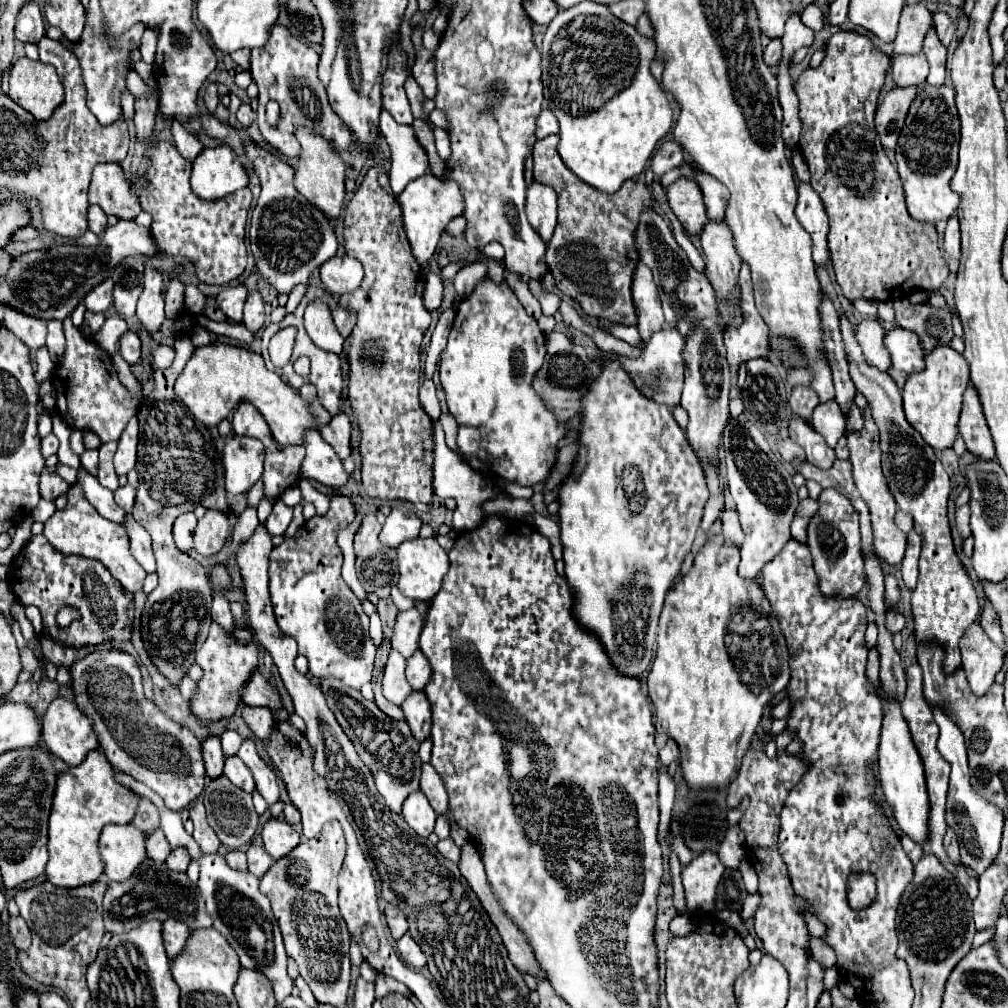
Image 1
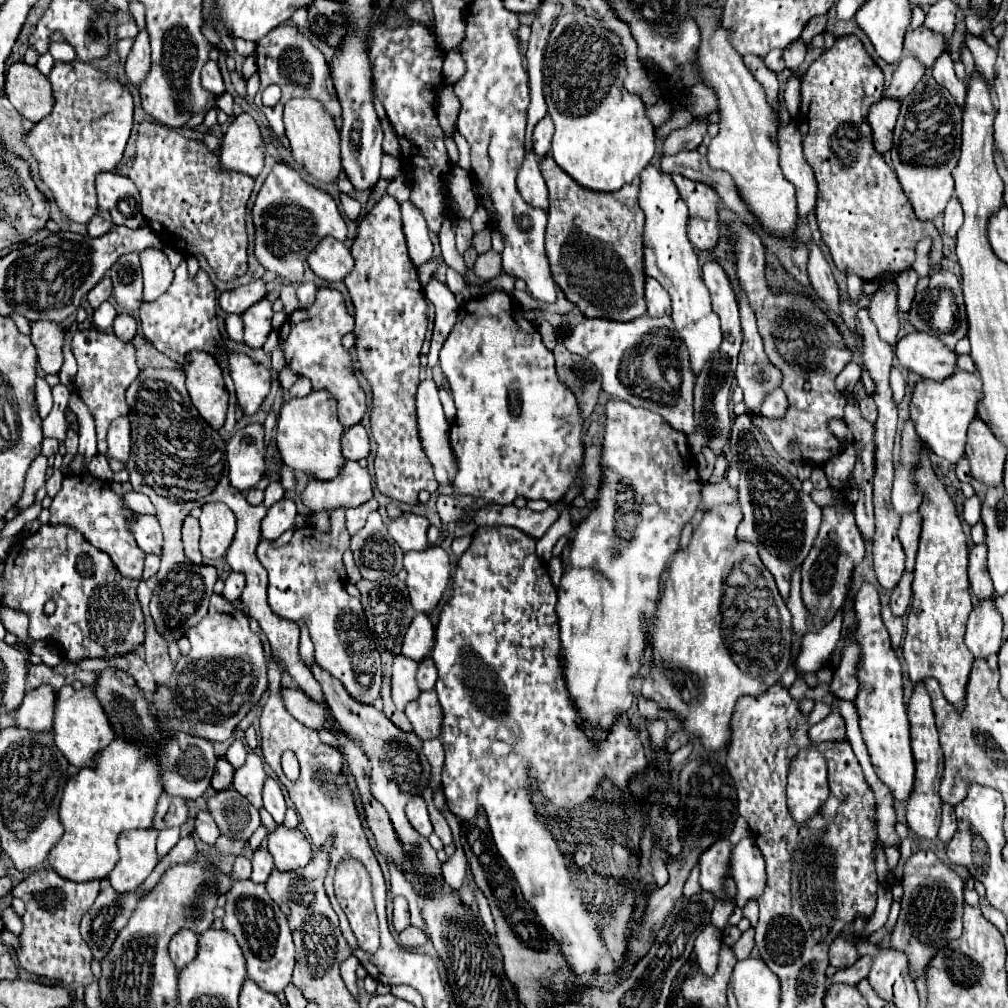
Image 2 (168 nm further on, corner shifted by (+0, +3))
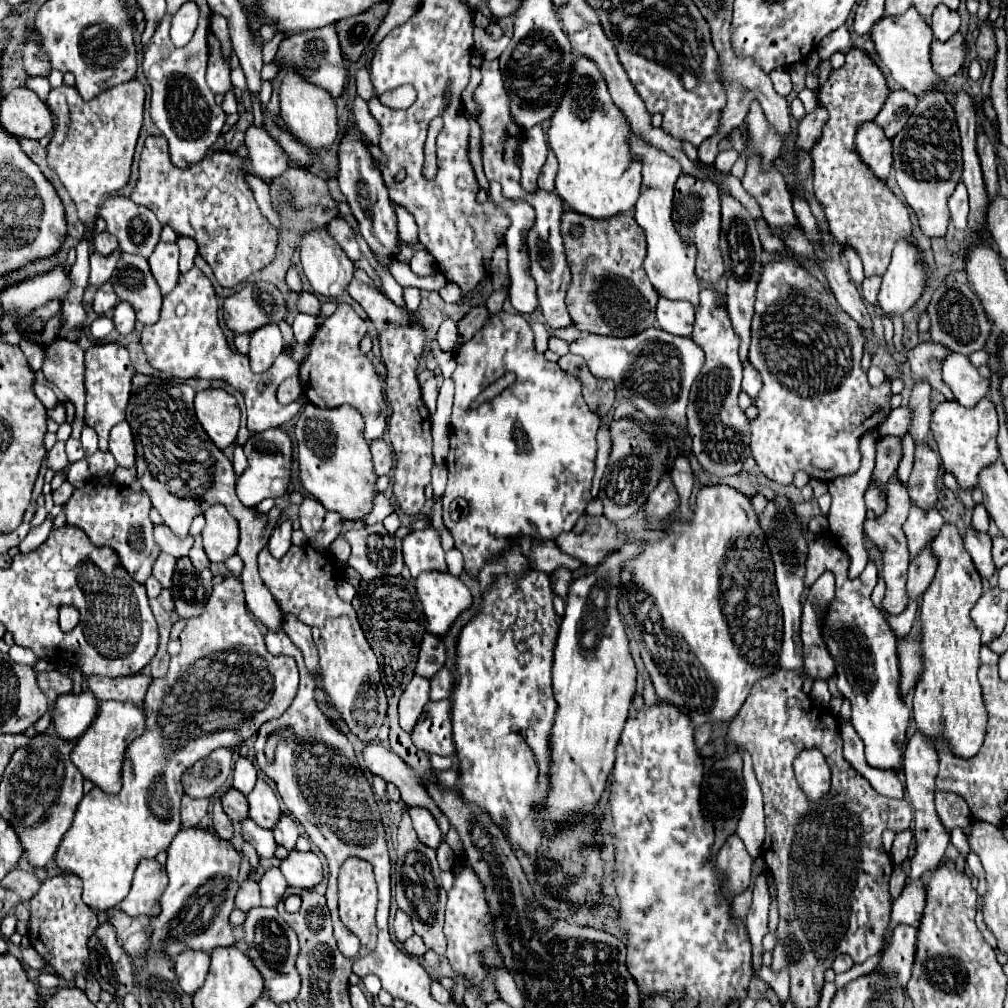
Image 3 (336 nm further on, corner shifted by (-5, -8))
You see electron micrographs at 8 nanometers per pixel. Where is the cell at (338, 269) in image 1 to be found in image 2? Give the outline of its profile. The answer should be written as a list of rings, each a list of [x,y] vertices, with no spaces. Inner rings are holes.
[[[324,237],[320,245],[316,245],[316,249],[308,255],[308,265],[320,279],[336,283],[344,281],[344,277],[354,269],[354,259],[344,243]]]

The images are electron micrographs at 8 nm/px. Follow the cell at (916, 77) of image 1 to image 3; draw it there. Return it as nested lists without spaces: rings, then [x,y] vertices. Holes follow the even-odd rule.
[[[895,90],[889,94],[883,110],[877,114],[875,122],[881,124],[881,128],[885,128],[885,134],[889,138],[893,138],[909,120],[911,112],[915,110],[919,98],[907,90]]]

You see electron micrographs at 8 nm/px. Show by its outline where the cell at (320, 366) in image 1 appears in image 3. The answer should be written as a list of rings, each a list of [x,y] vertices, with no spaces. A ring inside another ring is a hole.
[[[339,302],[335,314],[325,318],[315,336],[307,342],[309,354],[301,362],[299,380],[307,400],[319,408],[335,408],[341,404],[351,404],[353,408],[357,408],[365,422],[363,438],[371,442],[381,438],[381,434],[385,432],[389,408],[383,398],[383,382],[379,380],[375,366],[359,350],[359,342],[365,332],[365,322],[355,314],[355,310],[349,304]]]

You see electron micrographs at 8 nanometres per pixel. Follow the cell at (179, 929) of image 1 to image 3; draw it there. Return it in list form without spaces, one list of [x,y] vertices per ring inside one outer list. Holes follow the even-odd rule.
[[[185,948],[175,960],[175,972],[177,972],[179,984],[187,994],[193,994],[197,992],[197,988],[201,988],[201,984],[205,982],[207,970],[209,970],[209,952],[203,952],[203,950]]]

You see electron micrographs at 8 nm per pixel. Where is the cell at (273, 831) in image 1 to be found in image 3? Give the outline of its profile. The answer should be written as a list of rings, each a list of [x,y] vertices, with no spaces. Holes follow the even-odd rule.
[[[289,850],[289,856],[281,860],[281,872],[289,886],[315,888],[323,878],[323,866],[317,854]]]

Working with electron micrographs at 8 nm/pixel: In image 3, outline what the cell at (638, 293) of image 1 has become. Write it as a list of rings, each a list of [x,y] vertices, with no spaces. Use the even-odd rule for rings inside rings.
[[[659,298],[655,318],[663,330],[675,336],[691,336],[695,324],[695,310],[691,308],[691,304],[685,304],[681,300]]]

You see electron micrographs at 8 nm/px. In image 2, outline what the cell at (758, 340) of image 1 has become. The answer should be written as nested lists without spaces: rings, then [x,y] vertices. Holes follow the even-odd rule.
[[[720,209],[722,227],[726,223],[736,231],[736,275],[746,291],[750,305],[756,313],[758,333],[764,341],[764,349],[772,365],[782,371],[782,389],[788,397],[788,413],[780,419],[768,419],[754,415],[752,423],[768,437],[774,451],[788,463],[812,461],[812,465],[824,465],[828,459],[842,453],[842,443],[828,431],[830,419],[844,419],[846,395],[836,389],[836,375],[852,361],[852,351],[846,349],[844,339],[836,325],[828,319],[814,299],[804,299],[802,293],[792,289],[772,289],[766,281],[766,247],[760,237],[752,233],[736,213]],[[806,383],[812,387],[806,389]]]

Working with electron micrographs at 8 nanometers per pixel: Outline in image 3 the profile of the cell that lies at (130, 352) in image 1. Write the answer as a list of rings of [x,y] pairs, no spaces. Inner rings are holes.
[[[119,302],[113,310],[113,322],[115,322],[115,330],[123,336],[131,334],[135,330],[135,312],[133,308],[129,308],[129,304],[125,302]]]

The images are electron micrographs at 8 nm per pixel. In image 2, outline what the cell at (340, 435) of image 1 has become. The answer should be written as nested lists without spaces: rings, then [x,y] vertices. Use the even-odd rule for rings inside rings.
[[[360,423],[354,425],[354,427],[350,427],[350,429],[344,433],[342,453],[344,453],[346,459],[352,459],[352,461],[366,459],[366,457],[370,455],[370,439],[368,439],[366,429],[364,429]]]

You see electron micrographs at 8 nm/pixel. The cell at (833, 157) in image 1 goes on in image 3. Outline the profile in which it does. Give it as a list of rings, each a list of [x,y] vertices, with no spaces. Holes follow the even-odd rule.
[[[851,48],[845,54],[845,64],[839,70],[833,70],[817,92],[819,104],[827,110],[829,118],[823,126],[821,138],[809,150],[813,158],[815,198],[825,212],[829,232],[839,242],[841,250],[853,248],[859,254],[865,276],[885,274],[891,252],[899,240],[909,240],[909,244],[915,242],[907,206],[889,190],[883,180],[873,176],[855,148],[857,128],[879,114],[887,96],[889,88],[881,70],[863,50]]]

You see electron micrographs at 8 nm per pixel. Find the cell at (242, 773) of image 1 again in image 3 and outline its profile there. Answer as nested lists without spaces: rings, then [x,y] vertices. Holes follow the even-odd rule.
[[[259,778],[255,788],[247,794],[247,802],[249,802],[249,818],[253,818],[263,828],[273,828],[273,824],[279,820],[283,812],[275,792],[263,778]]]

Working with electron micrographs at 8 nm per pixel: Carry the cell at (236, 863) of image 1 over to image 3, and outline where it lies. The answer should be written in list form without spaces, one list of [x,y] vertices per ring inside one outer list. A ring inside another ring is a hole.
[[[245,878],[237,892],[237,908],[247,912],[249,906],[259,906],[259,884],[253,878]]]

